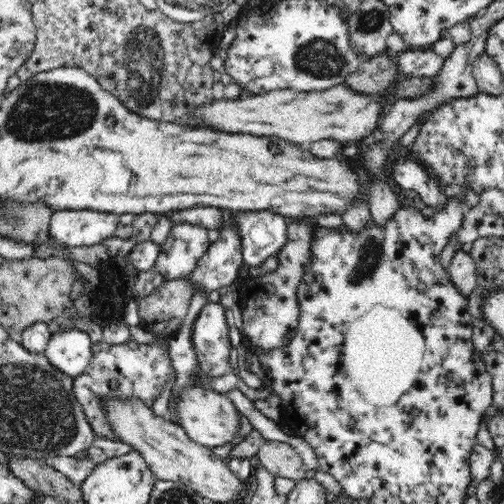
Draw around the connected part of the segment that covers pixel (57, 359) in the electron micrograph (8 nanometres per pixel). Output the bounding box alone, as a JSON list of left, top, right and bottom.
[45,328,93,379]

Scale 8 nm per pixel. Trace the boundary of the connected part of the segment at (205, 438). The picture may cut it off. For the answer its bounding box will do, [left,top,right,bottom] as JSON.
[175,383,241,450]

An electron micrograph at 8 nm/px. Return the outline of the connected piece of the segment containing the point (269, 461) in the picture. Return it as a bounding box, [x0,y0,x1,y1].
[257,441,307,483]

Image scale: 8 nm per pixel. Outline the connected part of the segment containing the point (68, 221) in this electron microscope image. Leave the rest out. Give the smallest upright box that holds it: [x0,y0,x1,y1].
[49,210,120,248]

